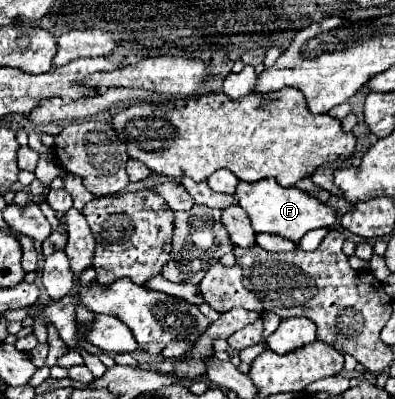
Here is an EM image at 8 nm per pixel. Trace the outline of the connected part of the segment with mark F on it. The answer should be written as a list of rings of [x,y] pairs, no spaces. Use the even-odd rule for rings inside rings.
[[[261,179],[257,183],[241,181],[237,185],[235,197],[237,197],[239,205],[247,211],[255,233],[275,233],[293,243],[299,243],[301,237],[311,229],[331,227],[337,223],[337,213],[331,205],[325,205],[325,203],[317,201],[315,197],[305,195],[305,191],[301,191],[297,187],[291,187],[291,189],[281,187],[275,179]]]

